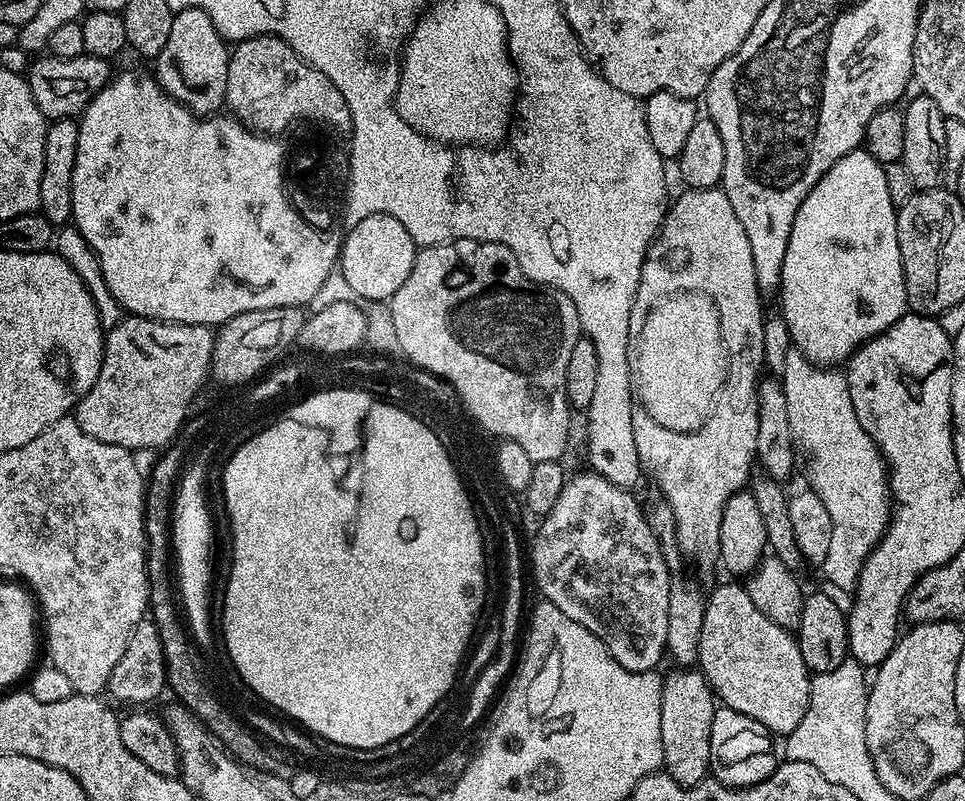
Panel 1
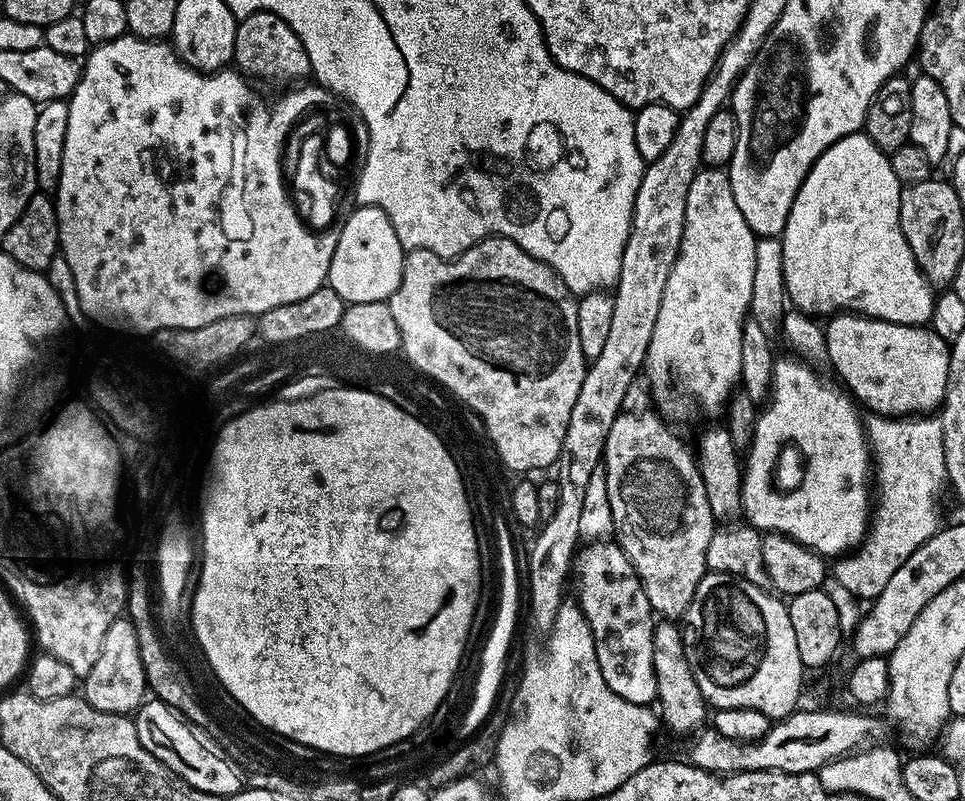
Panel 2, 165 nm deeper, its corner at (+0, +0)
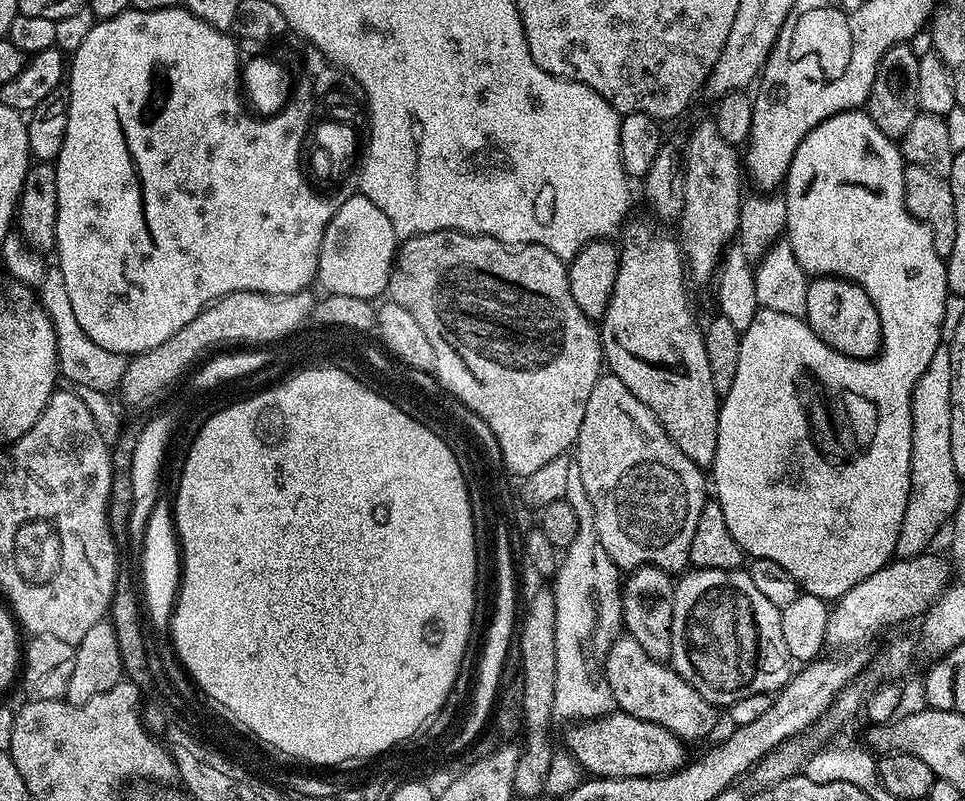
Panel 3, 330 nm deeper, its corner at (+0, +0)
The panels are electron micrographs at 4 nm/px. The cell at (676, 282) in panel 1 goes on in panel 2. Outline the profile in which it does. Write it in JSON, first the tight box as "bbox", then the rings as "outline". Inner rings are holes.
{"bbox":[643,166,758,422],"outline":[[[711,166],[701,167],[694,182],[690,182],[690,190],[686,193],[686,218],[682,230],[682,242],[678,250],[678,258],[674,262],[674,270],[670,270],[670,278],[666,278],[666,294],[662,294],[662,306],[658,309],[658,322],[654,322],[654,334],[650,334],[650,346],[646,350],[643,379],[648,379],[648,388],[652,391],[655,411],[669,422],[688,420],[701,408],[704,412],[720,412],[728,403],[732,393],[737,391],[742,374],[742,326],[749,315],[751,295],[753,293],[755,246],[758,237],[746,226],[746,218],[742,218],[742,210],[738,210],[738,202],[734,202],[734,190],[730,186],[730,178],[724,168]]]}

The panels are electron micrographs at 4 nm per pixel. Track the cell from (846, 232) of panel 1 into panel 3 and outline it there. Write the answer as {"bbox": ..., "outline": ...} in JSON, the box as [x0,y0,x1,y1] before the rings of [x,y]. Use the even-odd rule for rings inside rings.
{"bbox":[710,110,949,602],"outline":[[[864,110],[834,114],[826,118],[826,122],[814,126],[814,130],[810,130],[810,134],[802,138],[790,162],[788,178],[782,185],[786,204],[787,242],[794,250],[794,258],[798,258],[798,266],[802,266],[809,277],[839,276],[842,280],[853,280],[855,284],[862,286],[862,290],[866,290],[874,310],[878,310],[882,326],[880,351],[870,360],[843,356],[838,354],[838,350],[826,346],[826,342],[822,342],[822,338],[814,334],[807,320],[790,314],[778,314],[778,310],[761,308],[754,314],[754,322],[750,322],[750,326],[746,326],[746,330],[740,334],[738,371],[734,374],[730,390],[723,393],[720,401],[718,454],[714,454],[710,469],[710,488],[711,491],[712,488],[716,491],[714,500],[722,506],[730,538],[738,542],[745,557],[778,562],[778,566],[782,566],[782,570],[786,570],[786,574],[794,578],[800,592],[809,592],[829,602],[839,600],[842,594],[846,594],[846,590],[858,586],[858,582],[871,581],[876,572],[886,567],[896,556],[901,523],[912,493],[912,391],[918,378],[922,378],[922,374],[930,366],[930,358],[934,358],[934,354],[942,347],[940,331],[944,303],[949,295],[948,269],[945,257],[939,256],[934,250],[934,238],[930,238],[930,230],[915,220],[904,204],[905,167],[897,141],[886,138],[886,134],[882,134],[882,130],[874,126]]]}

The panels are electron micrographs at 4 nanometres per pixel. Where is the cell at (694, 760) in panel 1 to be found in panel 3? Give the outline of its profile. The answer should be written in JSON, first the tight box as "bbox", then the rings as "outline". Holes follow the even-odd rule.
{"bbox":[620,566,676,662],"outline":[[[645,566],[642,568],[633,568],[627,573],[626,579],[623,581],[620,589],[620,614],[622,617],[622,628],[627,635],[634,638],[634,642],[638,642],[638,646],[642,646],[642,650],[646,650],[646,654],[650,654],[650,658],[664,662],[672,655],[672,619],[674,618],[674,594],[676,593],[676,586],[673,577],[669,573],[664,572],[660,568],[653,568]]]}

